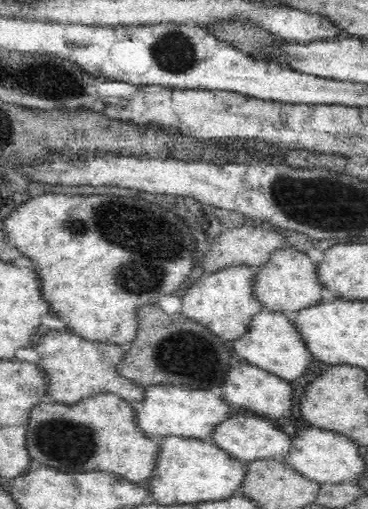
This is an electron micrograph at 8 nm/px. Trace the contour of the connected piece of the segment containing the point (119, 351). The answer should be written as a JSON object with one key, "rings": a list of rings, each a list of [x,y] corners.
{"rings":[[[51,329],[46,336],[40,338],[35,346],[41,357],[41,362],[37,366],[43,371],[45,381],[48,382],[46,395],[48,400],[55,403],[73,404],[89,396],[110,394],[119,396],[126,403],[129,403],[133,409],[137,408],[140,401],[143,400],[145,388],[117,372],[117,364],[124,358],[126,353],[124,347],[113,343],[96,343],[95,341],[85,340],[79,335],[69,332],[69,330],[58,332]]]}

